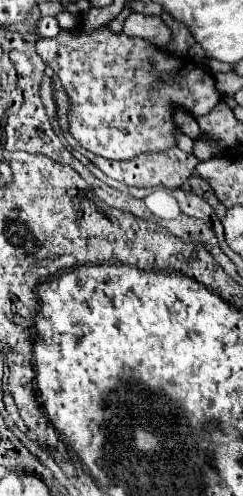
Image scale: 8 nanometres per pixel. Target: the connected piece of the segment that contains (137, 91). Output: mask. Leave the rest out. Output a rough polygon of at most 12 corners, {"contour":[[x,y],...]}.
{"contour":[[106,25],[38,39],[70,135],[126,161],[176,145],[212,75]]}

